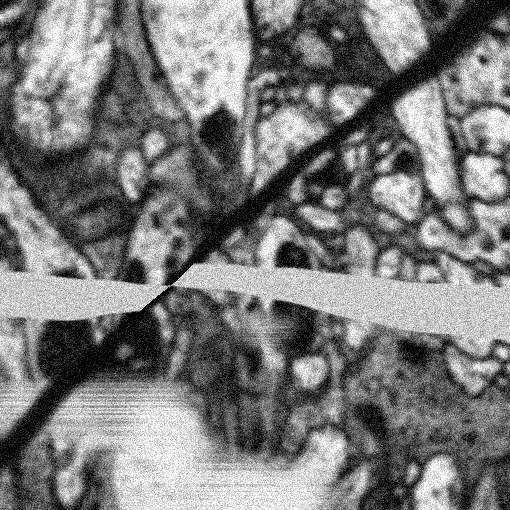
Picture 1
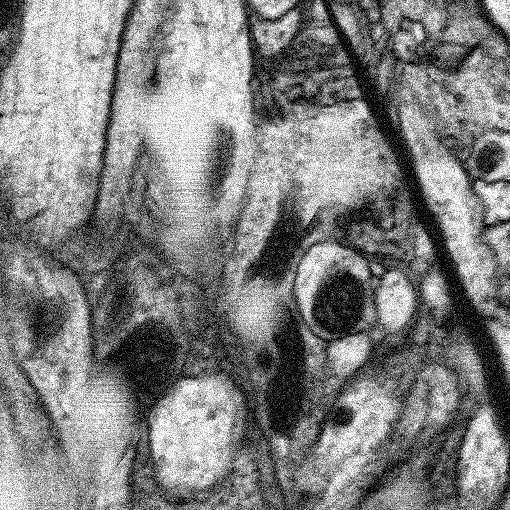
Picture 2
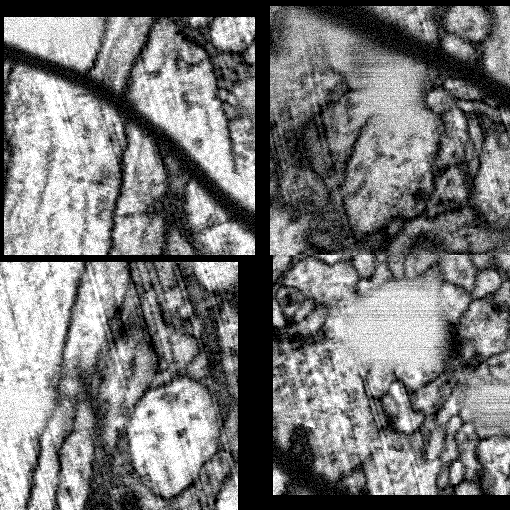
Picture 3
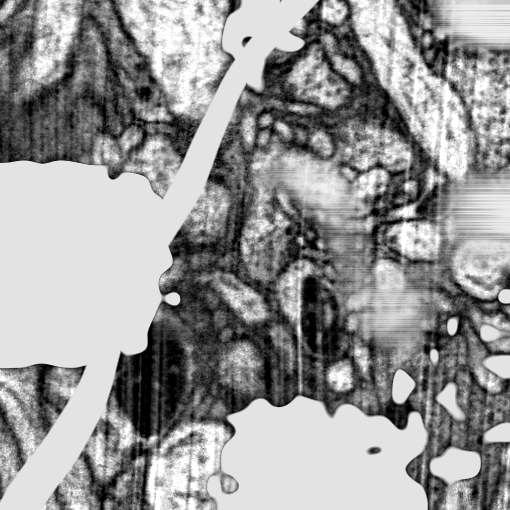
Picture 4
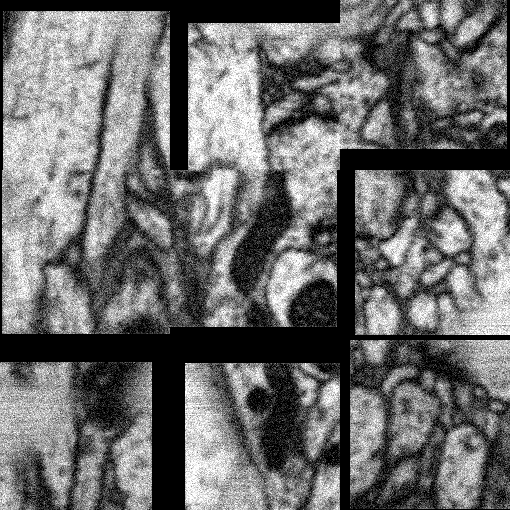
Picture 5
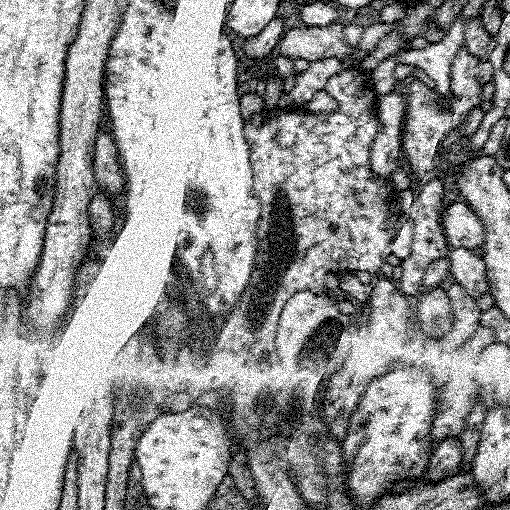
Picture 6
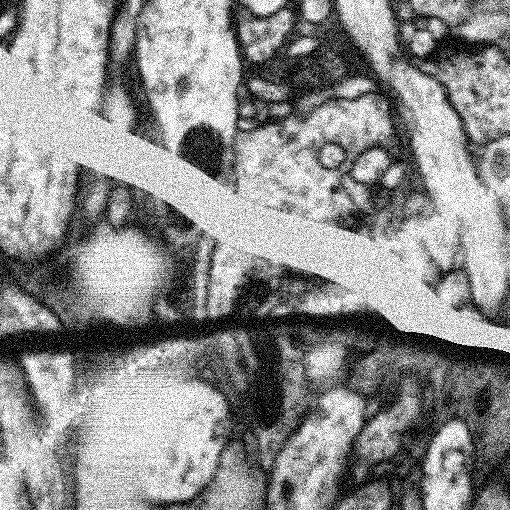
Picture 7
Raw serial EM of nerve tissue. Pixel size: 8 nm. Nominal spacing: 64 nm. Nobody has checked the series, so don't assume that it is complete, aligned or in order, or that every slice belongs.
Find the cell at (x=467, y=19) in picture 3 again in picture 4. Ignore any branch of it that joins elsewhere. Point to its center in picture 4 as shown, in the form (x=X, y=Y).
(x=417, y=240)

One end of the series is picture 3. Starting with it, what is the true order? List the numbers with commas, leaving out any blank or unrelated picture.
3, 6, 5, 2, 7, 1, 4

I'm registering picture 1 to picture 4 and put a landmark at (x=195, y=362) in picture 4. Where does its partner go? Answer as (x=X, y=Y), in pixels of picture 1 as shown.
(x=169, y=353)

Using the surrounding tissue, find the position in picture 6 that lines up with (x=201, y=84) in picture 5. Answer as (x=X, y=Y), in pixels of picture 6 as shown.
(x=140, y=71)

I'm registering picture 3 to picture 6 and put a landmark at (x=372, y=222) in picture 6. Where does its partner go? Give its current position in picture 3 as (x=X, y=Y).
(x=386, y=467)

